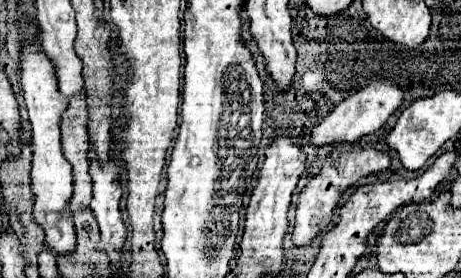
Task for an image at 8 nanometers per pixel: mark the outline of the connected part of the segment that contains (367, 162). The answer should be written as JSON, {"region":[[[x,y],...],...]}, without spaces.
{"region":[[[360,148],[360,150],[350,150],[346,152],[346,156],[340,156],[340,150],[332,152],[320,172],[316,176],[310,176],[306,180],[306,186],[300,192],[300,200],[296,206],[296,224],[294,224],[294,246],[306,246],[310,244],[310,240],[314,236],[318,236],[320,232],[328,230],[328,224],[332,222],[332,210],[338,204],[338,196],[352,184],[356,184],[356,180],[360,180],[362,176],[368,174],[378,174],[382,170],[386,170],[390,164],[390,156],[388,152],[382,150],[374,150],[374,148]]]}

